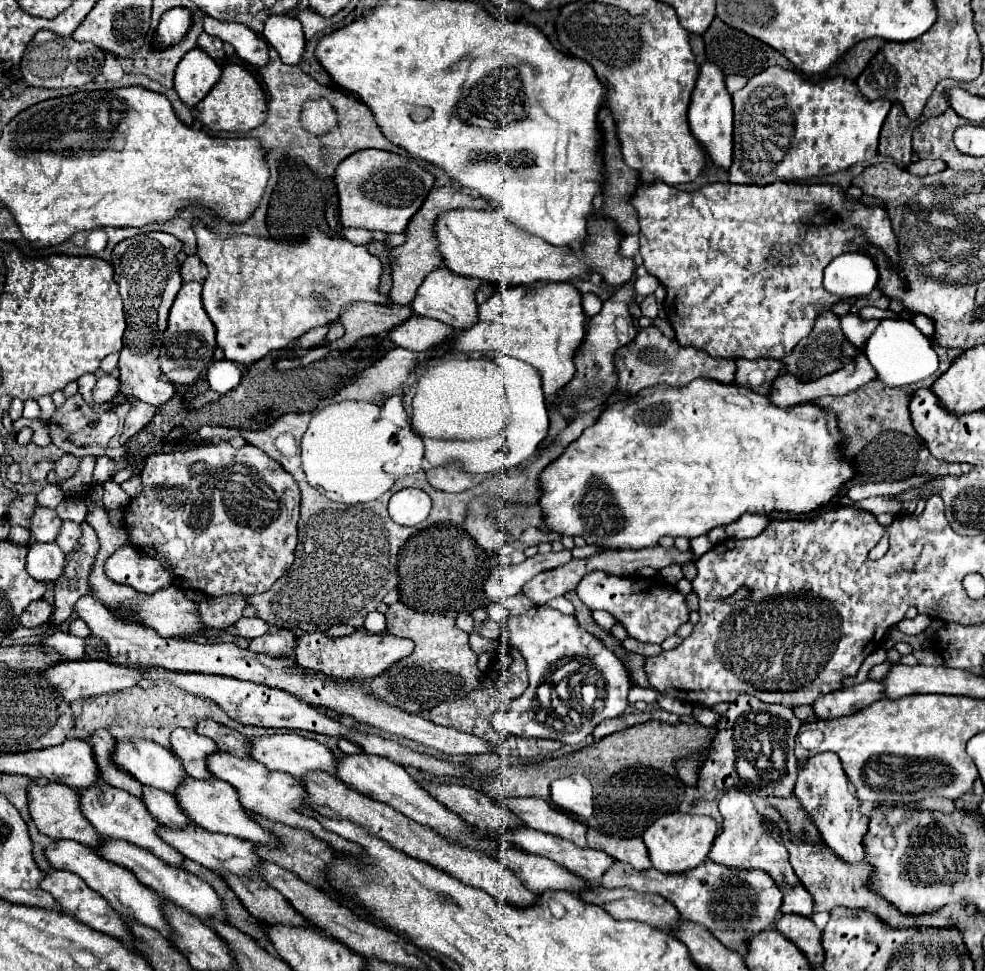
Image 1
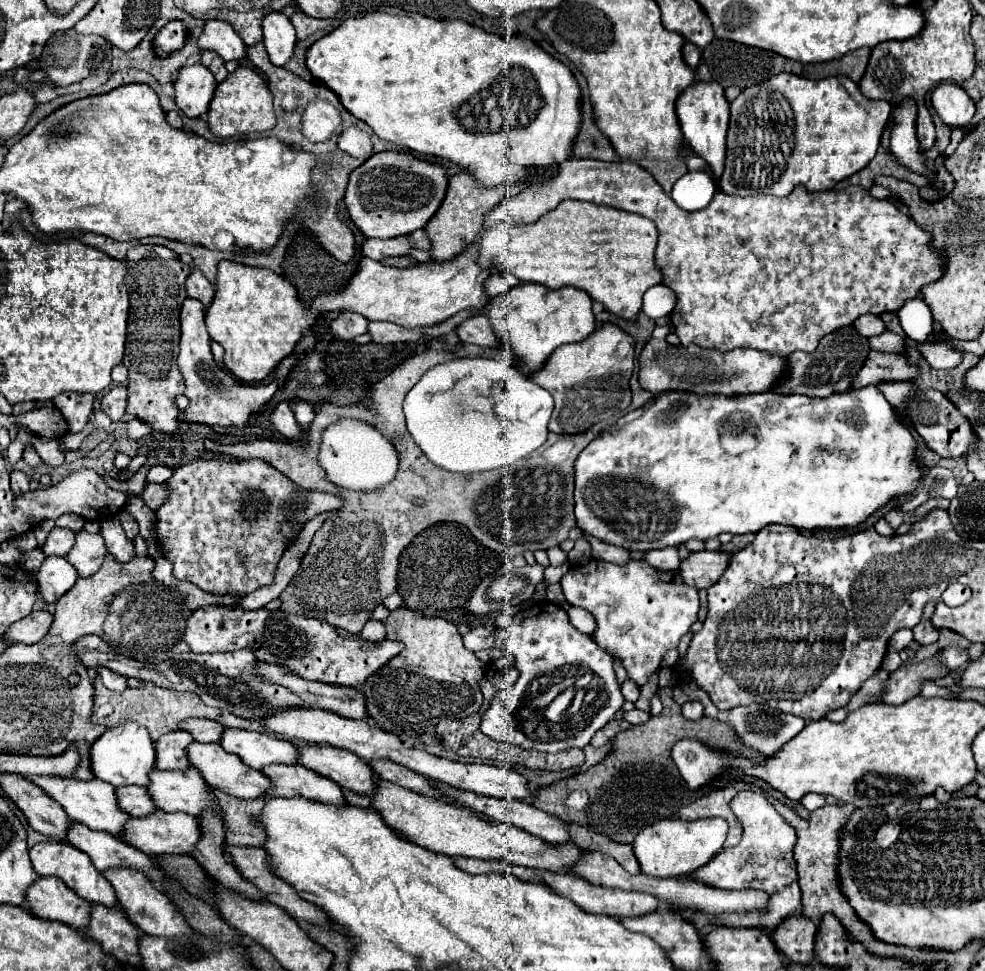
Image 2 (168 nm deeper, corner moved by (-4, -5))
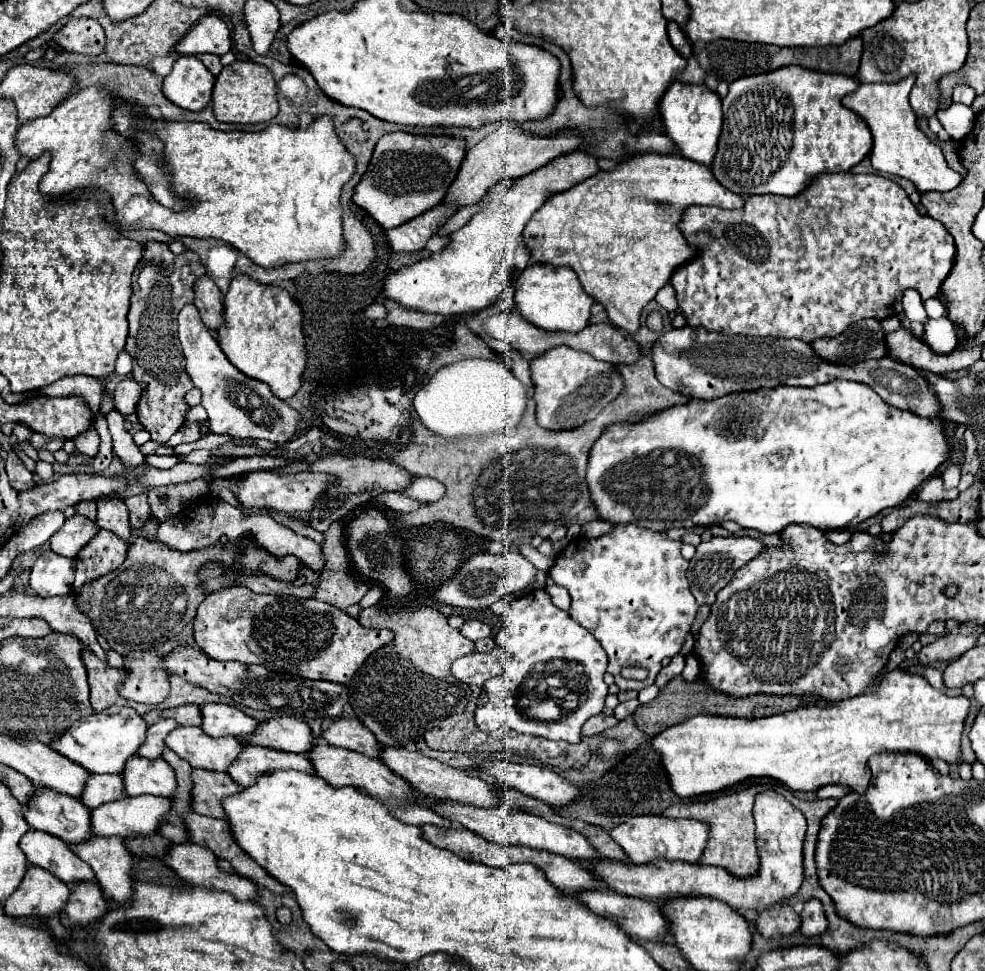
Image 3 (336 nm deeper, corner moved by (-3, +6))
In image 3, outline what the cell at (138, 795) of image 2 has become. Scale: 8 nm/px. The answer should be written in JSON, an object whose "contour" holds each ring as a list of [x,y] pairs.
{"contour":[[[91,774],[91,780],[87,784],[87,792],[83,792],[83,804],[87,804],[87,808],[97,808],[101,804],[107,804],[111,800],[121,800],[125,798],[125,782],[123,776],[115,776],[115,774],[103,774],[103,776],[95,776]]]}

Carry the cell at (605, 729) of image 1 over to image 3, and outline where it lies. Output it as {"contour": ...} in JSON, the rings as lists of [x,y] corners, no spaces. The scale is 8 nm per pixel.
{"contour":[[[601,712],[601,714],[589,718],[589,720],[583,724],[583,732],[581,732],[581,734],[583,734],[583,736],[595,736],[595,734],[605,732],[607,728],[613,728],[617,722],[619,722],[619,720],[615,718],[615,714],[611,714],[611,712]]]}

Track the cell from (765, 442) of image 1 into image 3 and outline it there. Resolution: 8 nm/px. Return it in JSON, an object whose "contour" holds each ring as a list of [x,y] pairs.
{"contour":[[[831,380],[827,384],[817,384],[813,388],[791,388],[777,386],[753,392],[731,392],[717,400],[697,400],[691,398],[687,404],[669,406],[659,410],[639,422],[617,422],[605,428],[589,452],[587,462],[587,486],[591,504],[599,512],[601,520],[611,524],[637,524],[653,532],[665,532],[669,528],[693,528],[711,526],[725,520],[733,520],[743,528],[753,528],[763,534],[777,534],[787,524],[811,524],[821,530],[843,530],[857,526],[859,522],[875,516],[885,508],[895,508],[903,504],[911,492],[915,492],[921,482],[925,482],[945,460],[949,458],[949,442],[943,436],[943,424],[927,418],[919,418],[911,412],[899,410],[883,402],[883,398],[867,384],[853,380]]]}

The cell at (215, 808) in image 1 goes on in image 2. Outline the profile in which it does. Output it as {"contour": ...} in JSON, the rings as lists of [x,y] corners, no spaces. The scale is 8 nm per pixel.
{"contour":[[[194,767],[184,771],[158,771],[154,769],[148,783],[148,795],[152,803],[160,811],[174,813],[184,811],[188,815],[198,817],[206,807],[212,807],[218,815],[222,815],[220,805],[216,803],[210,785],[202,779],[200,771]]]}

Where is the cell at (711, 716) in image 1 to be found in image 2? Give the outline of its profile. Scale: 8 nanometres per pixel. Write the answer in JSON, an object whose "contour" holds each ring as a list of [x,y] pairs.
{"contour":[[[688,701],[688,703],[682,705],[682,715],[684,715],[686,719],[696,721],[700,715],[704,715],[704,707],[702,707],[700,701]]]}

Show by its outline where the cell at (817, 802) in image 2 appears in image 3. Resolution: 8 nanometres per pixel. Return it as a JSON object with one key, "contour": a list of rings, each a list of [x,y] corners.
{"contour":[[[833,784],[833,786],[819,788],[815,794],[817,794],[817,798],[837,798],[839,800],[839,798],[843,798],[847,794],[847,788],[839,788],[839,784],[837,786]]]}

